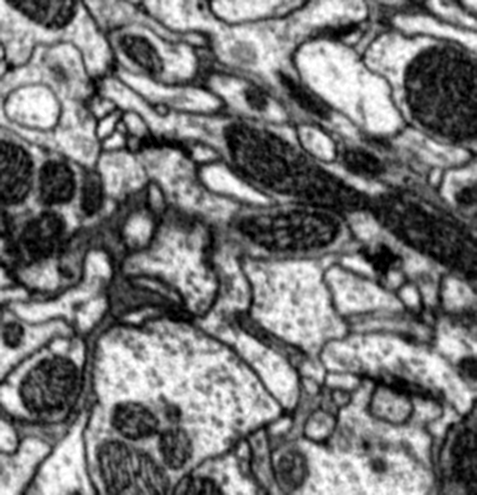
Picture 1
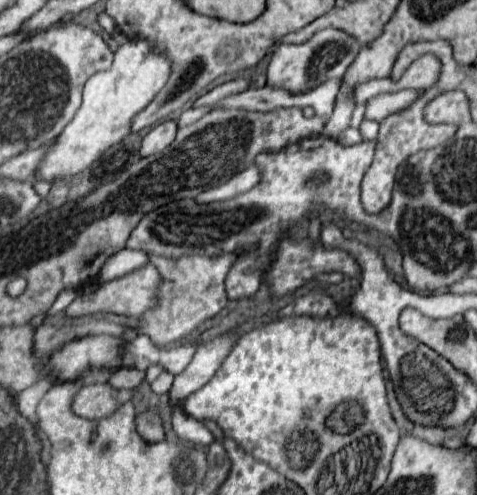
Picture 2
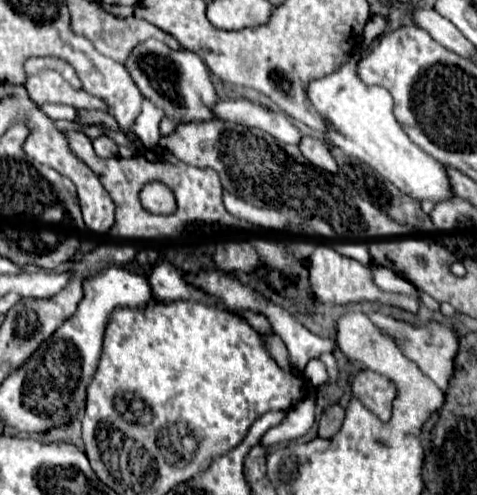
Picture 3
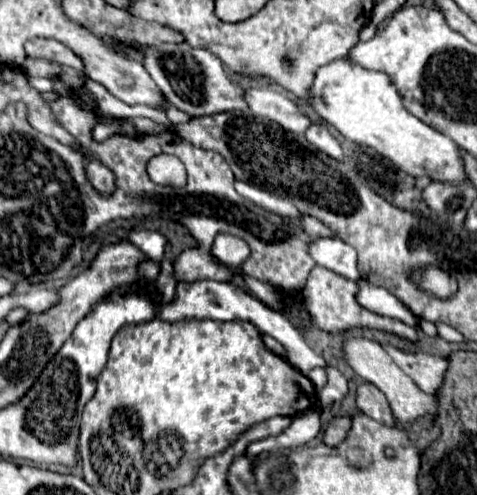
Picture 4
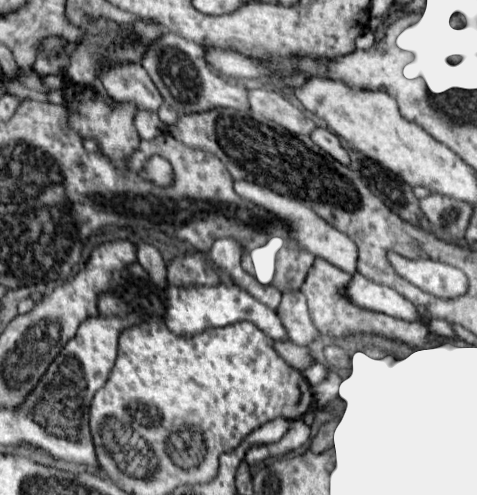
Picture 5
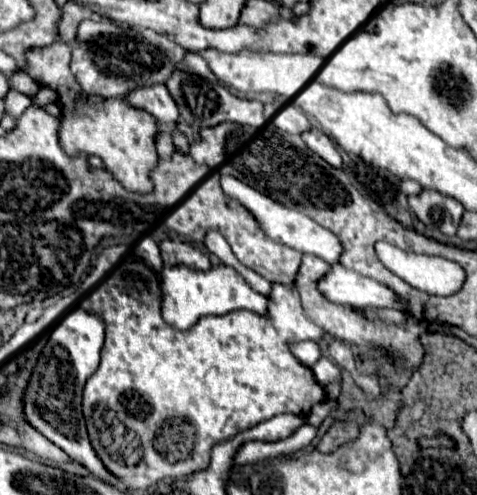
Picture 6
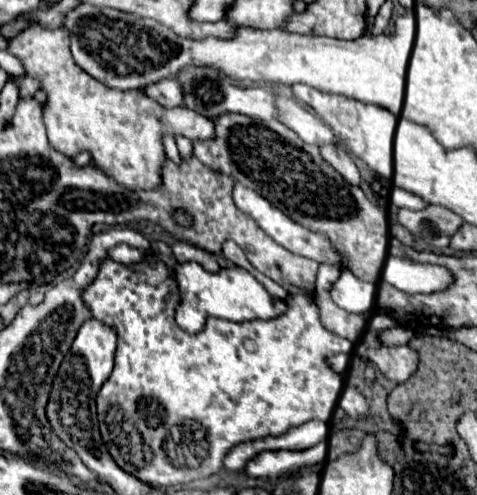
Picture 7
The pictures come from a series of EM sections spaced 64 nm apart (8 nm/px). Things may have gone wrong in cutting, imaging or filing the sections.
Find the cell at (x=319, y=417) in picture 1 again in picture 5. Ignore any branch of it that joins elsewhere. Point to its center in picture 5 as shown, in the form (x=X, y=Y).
(x=327, y=436)

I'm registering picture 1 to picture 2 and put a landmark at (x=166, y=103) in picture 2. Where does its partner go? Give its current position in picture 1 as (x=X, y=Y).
(x=309, y=109)

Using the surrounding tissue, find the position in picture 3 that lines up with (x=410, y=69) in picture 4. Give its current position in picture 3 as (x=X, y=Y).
(x=404, y=88)

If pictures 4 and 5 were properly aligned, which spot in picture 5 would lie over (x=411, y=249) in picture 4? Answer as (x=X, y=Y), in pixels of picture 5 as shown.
(x=417, y=251)

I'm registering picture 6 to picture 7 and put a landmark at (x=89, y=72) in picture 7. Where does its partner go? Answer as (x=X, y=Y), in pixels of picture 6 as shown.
(x=91, y=86)

